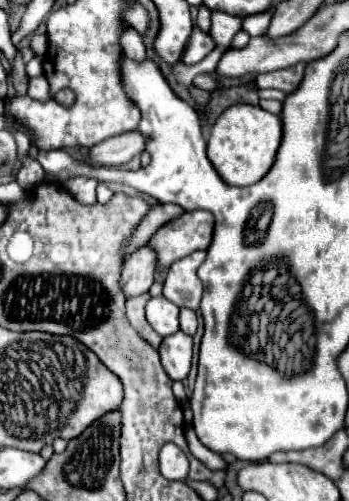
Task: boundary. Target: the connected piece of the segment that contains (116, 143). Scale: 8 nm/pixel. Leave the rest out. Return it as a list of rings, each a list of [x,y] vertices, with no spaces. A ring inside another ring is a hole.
[[[128,131],[116,137],[110,137],[90,149],[90,159],[100,165],[124,165],[134,155],[140,155],[146,149],[146,135],[140,131]]]

